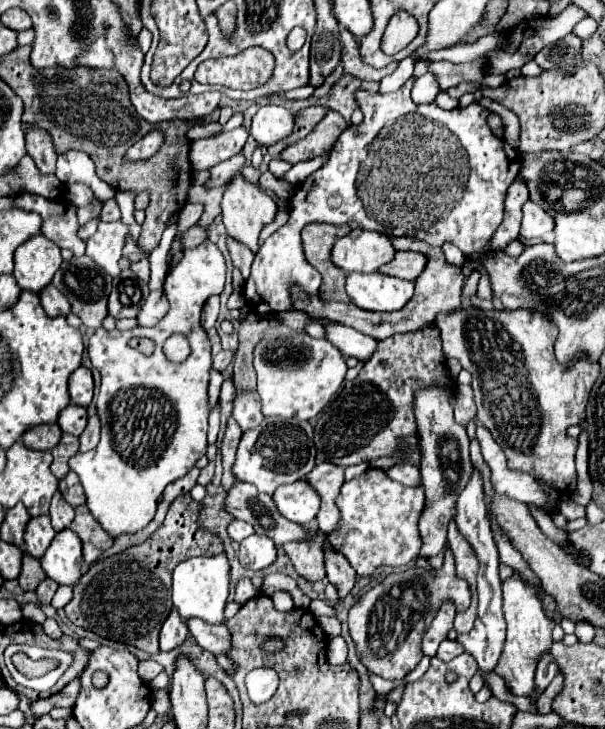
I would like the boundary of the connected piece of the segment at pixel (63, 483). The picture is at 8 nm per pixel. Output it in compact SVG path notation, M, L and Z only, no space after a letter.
M68 472L66 478L60 480L58 484L58 490L62 492L62 496L66 498L68 504L72 506L80 506L80 504L86 504L86 496L84 496L84 490L82 490L82 484L78 480L78 476L74 472Z

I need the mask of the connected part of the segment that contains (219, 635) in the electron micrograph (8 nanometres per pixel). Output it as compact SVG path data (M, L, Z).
M190 618L188 628L190 628L190 634L194 636L194 640L202 648L210 650L212 654L228 654L230 652L232 638L230 638L230 632L226 626L212 626L212 624L202 622L200 618Z

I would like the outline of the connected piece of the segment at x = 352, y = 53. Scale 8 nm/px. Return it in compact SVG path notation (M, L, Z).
M342 28L340 38L342 38L342 66L344 66L346 74L352 74L360 80L380 82L384 76L392 74L397 68L397 63L389 64L382 70L374 70L372 66L366 66L366 62L362 62L362 58L358 58L358 40L354 38L354 34L350 34L350 30Z

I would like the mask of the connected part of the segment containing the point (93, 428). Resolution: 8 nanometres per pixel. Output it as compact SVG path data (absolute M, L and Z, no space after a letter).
M94 414L94 416L88 418L88 426L80 436L80 452L94 450L98 446L98 440L100 440L100 420Z

